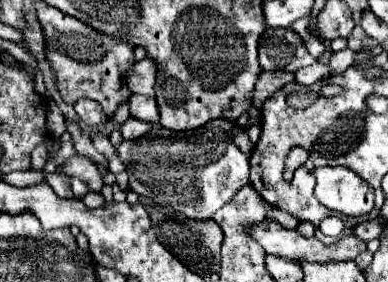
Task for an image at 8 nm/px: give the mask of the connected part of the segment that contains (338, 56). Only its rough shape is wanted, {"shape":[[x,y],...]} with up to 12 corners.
{"shape":[[350,47],[334,53],[330,73],[342,73],[354,65],[360,51]]}

